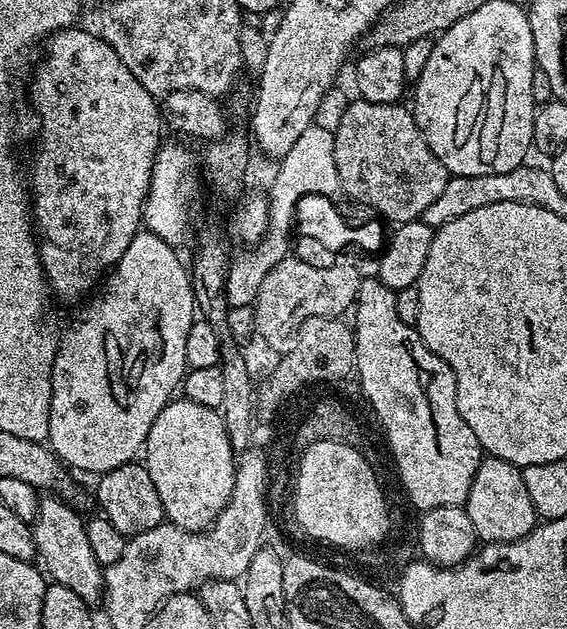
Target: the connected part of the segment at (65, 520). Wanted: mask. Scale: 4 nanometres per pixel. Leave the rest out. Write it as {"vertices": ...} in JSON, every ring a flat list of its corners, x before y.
{"vertices":[[46,496,39,501,38,516,32,523,36,555,40,559,41,569,53,581,64,584,64,588,72,588,80,600,91,604,101,603,104,598,104,568,88,544,83,515,78,515,74,509,73,505,57,496]]}

